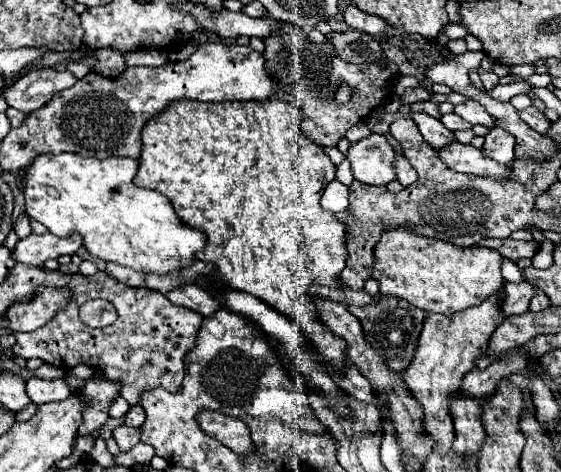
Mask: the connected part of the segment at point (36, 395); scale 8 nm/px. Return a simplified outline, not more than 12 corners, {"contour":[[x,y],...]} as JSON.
{"contour":[[66,379],[26,381],[32,403],[64,401],[72,395]]}

